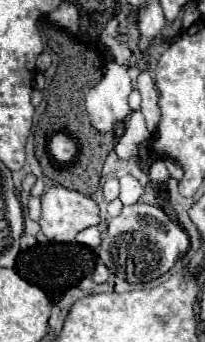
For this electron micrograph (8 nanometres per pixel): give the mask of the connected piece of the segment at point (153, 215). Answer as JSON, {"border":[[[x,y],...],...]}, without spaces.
{"border":[[[135,203],[123,207],[121,215],[111,219],[107,235],[99,247],[99,257],[113,275],[125,279],[127,283],[149,283],[165,275],[187,251],[187,247],[187,233],[175,221],[171,221],[163,209]]]}

